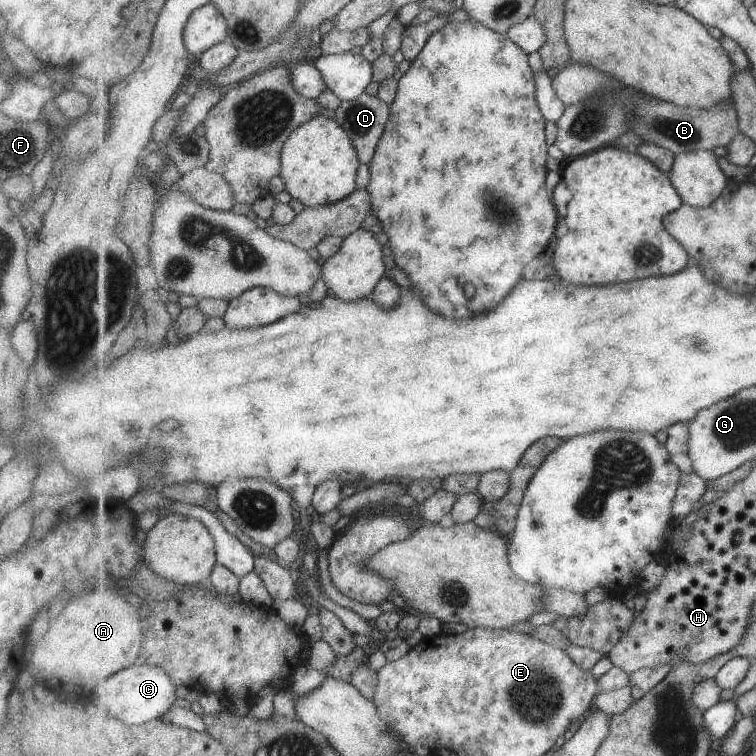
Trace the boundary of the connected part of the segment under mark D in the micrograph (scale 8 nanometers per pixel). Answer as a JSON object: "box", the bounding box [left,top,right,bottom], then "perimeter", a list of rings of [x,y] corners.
{"box":[335,93,390,165],"perimeter":[[[363,93],[353,100],[342,101],[335,112],[335,118],[352,138],[361,163],[369,165],[389,122],[390,106],[378,95]]]}

